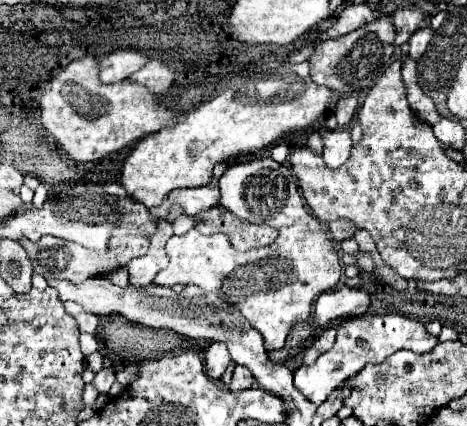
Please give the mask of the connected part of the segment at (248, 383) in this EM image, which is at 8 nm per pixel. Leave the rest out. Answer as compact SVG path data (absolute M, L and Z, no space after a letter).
M236 365L228 389L230 389L230 391L244 391L244 389L250 389L252 385L254 385L254 377L252 377L252 373L250 373L246 367Z

